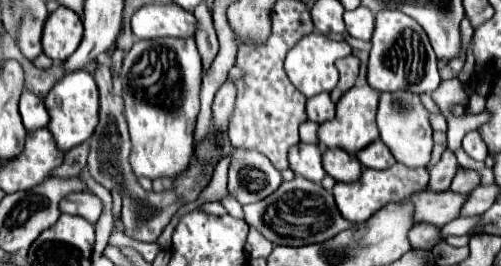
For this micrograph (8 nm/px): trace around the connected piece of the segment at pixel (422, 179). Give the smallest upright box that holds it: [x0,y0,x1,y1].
[333,163,429,223]

